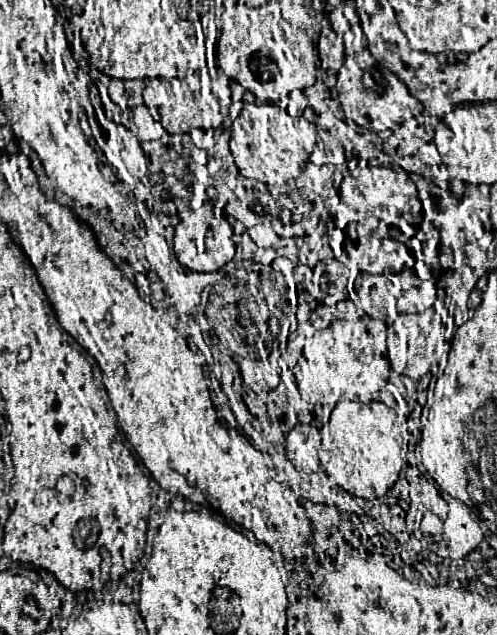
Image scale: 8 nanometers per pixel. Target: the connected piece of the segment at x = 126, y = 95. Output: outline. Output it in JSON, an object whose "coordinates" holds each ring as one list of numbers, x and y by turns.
{"coordinates":[[111,80,109,82,109,98,121,110,135,110,143,104,141,100,143,82,139,80]]}

